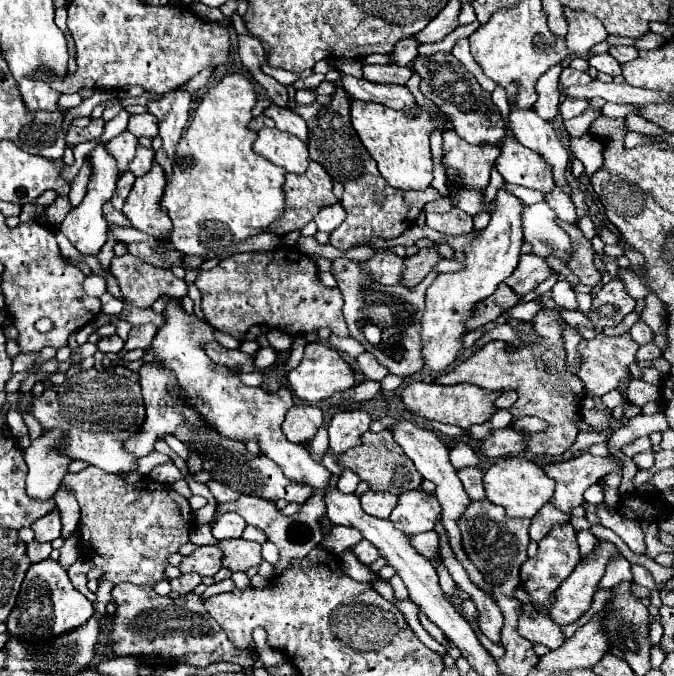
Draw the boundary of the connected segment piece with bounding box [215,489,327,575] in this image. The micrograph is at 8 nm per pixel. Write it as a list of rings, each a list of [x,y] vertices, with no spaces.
[[[327,489],[315,491],[313,497],[303,503],[301,511],[299,511],[297,515],[291,515],[291,517],[283,517],[283,515],[277,511],[275,503],[271,503],[271,501],[267,501],[267,499],[257,499],[257,497],[251,497],[251,495],[241,495],[237,501],[231,501],[231,503],[217,503],[215,513],[221,515],[221,513],[227,513],[227,511],[235,511],[235,513],[239,513],[249,525],[259,527],[261,531],[265,531],[265,533],[269,535],[269,541],[277,545],[279,555],[281,555],[279,561],[273,565],[273,567],[275,567],[275,575],[279,575],[279,571],[285,571],[287,567],[291,567],[291,563],[293,563],[295,559],[307,557],[309,551],[321,543],[321,539],[323,539],[323,525],[321,525],[321,521],[323,521],[325,515],[327,515],[327,513],[325,513],[327,507],[325,507],[325,501],[323,501],[325,493],[327,493]]]

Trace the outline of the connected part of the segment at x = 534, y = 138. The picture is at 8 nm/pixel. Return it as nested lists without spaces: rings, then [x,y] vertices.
[[[511,101],[509,129],[515,133],[515,139],[519,143],[541,153],[553,169],[555,183],[571,191],[569,183],[565,181],[565,169],[571,153],[557,137],[553,125],[549,121],[543,121],[533,109],[517,109],[517,105]]]

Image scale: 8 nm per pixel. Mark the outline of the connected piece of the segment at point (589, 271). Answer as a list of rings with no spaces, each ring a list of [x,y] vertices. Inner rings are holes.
[[[559,221],[559,225],[571,235],[571,241],[573,241],[573,247],[575,247],[575,255],[569,261],[567,267],[579,277],[579,281],[599,283],[599,275],[601,273],[593,265],[591,241],[581,233],[581,229],[577,225],[569,225],[569,223],[563,223],[563,221]]]

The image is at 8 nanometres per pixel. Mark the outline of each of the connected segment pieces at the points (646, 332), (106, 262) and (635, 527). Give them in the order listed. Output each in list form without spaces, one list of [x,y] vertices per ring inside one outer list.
[[[639,319],[639,321],[631,327],[631,337],[633,337],[639,345],[643,345],[643,343],[647,343],[647,341],[653,339],[653,331]]]
[[[109,239],[109,243],[101,249],[101,255],[97,255],[97,259],[99,259],[99,263],[101,263],[101,269],[103,271],[107,271],[107,273],[111,273],[111,259],[113,259],[113,245],[115,245],[115,241],[113,239]]]
[[[588,502],[582,504],[585,510],[593,511],[601,517],[601,523],[609,529],[613,529],[627,545],[631,551],[635,551],[637,555],[645,555],[645,533],[641,529],[641,523],[637,521],[629,521],[623,517],[615,517],[615,511],[605,509],[603,505],[589,505]]]

